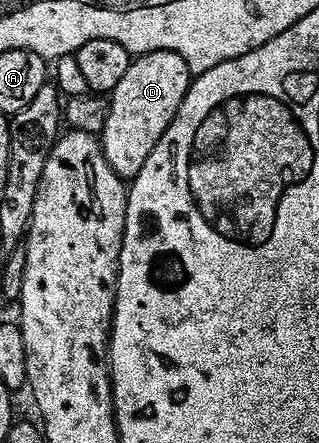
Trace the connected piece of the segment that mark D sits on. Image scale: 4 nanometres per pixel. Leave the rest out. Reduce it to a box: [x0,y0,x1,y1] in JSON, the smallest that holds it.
[101,51,192,179]

